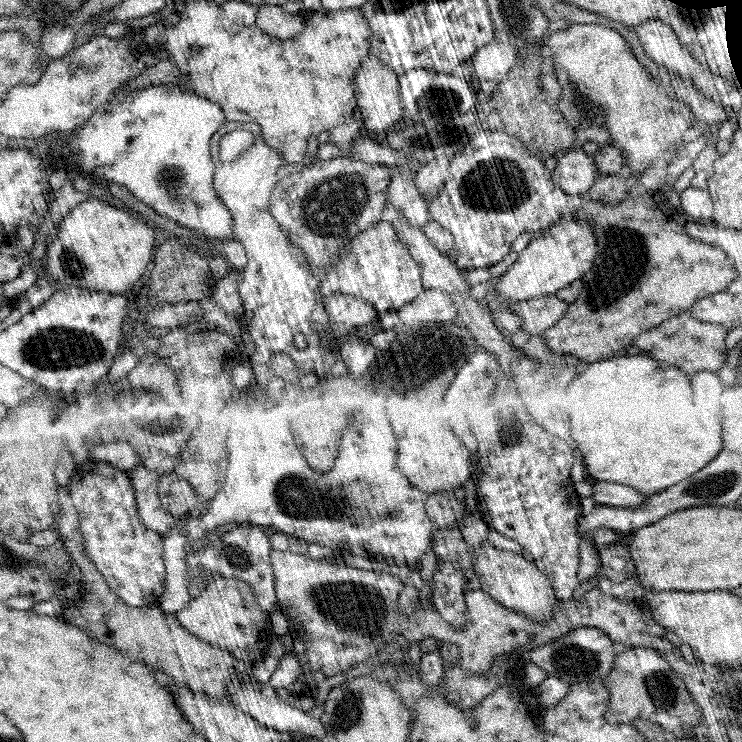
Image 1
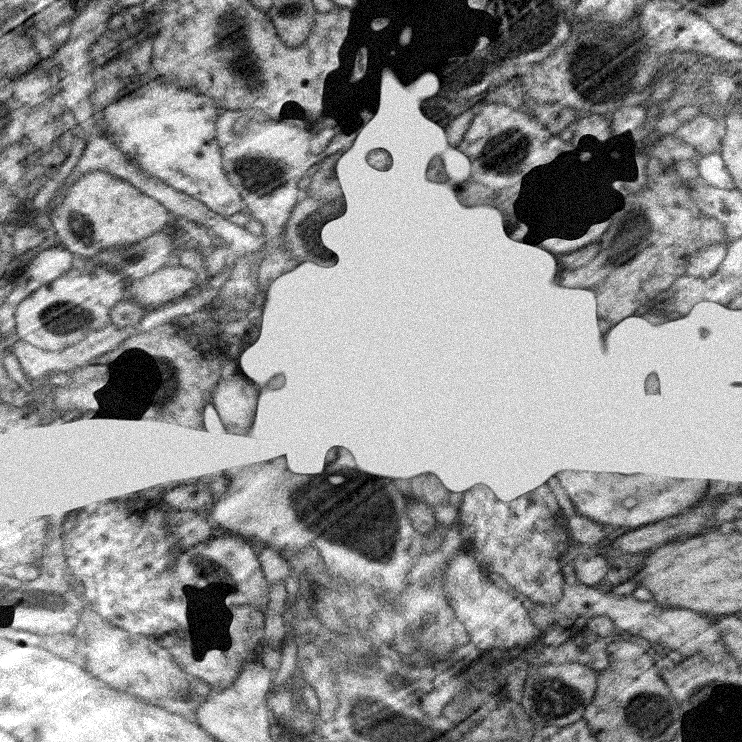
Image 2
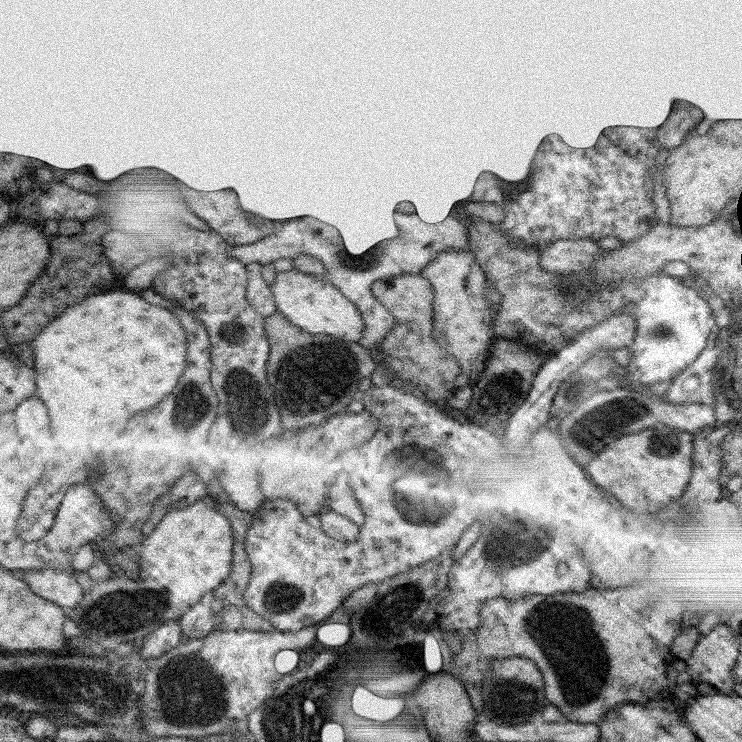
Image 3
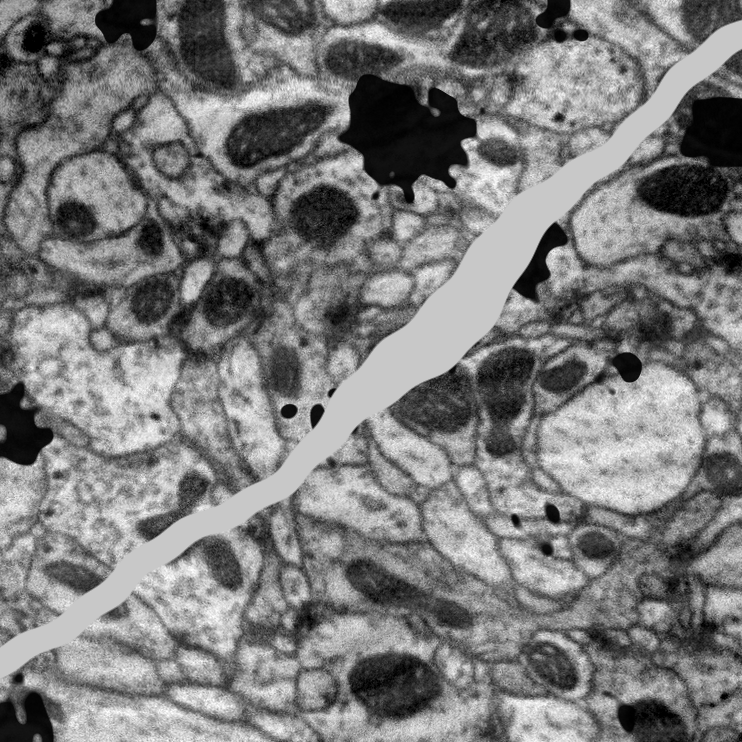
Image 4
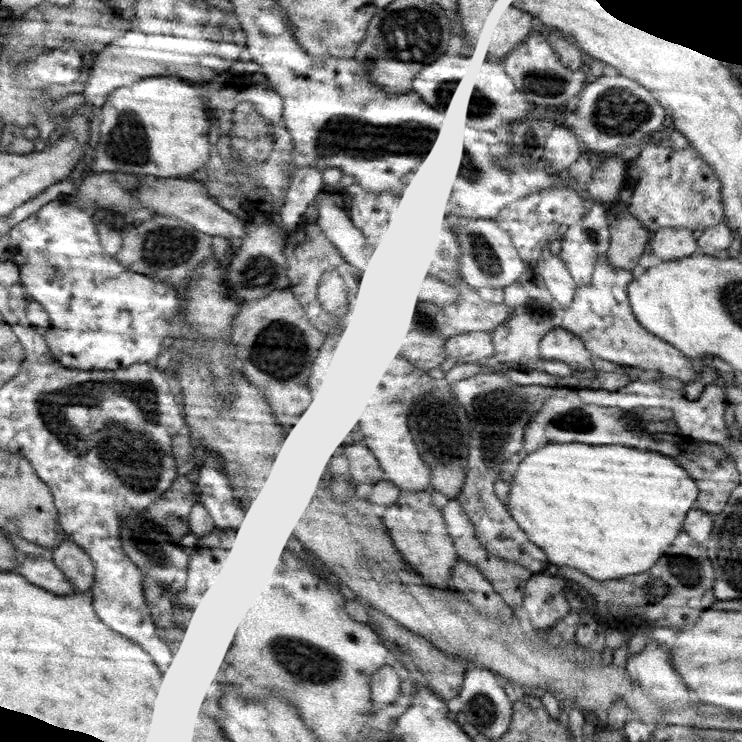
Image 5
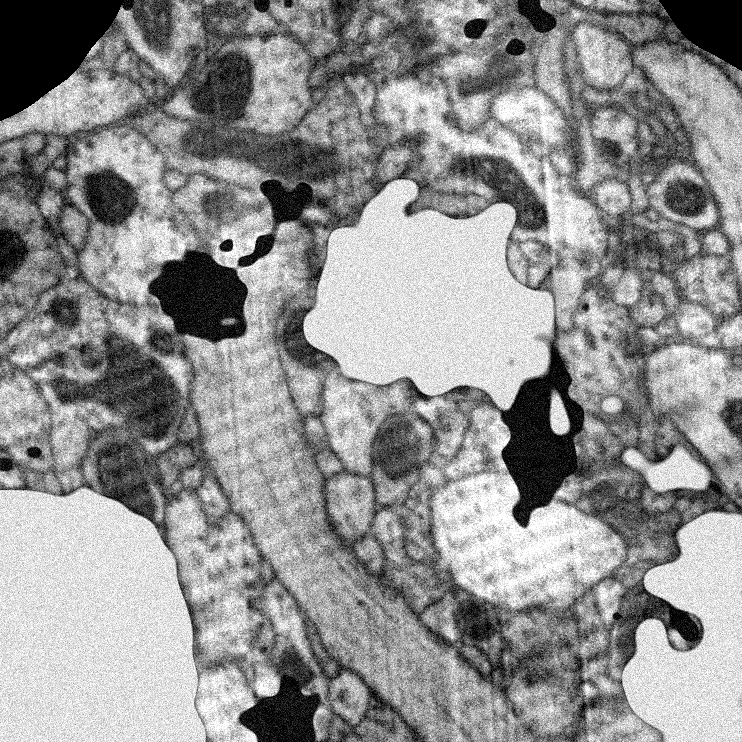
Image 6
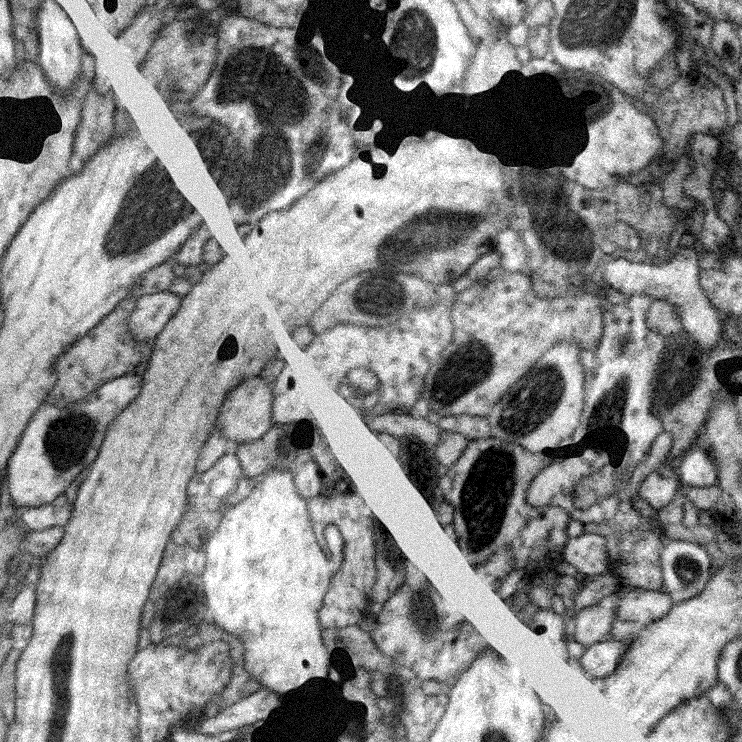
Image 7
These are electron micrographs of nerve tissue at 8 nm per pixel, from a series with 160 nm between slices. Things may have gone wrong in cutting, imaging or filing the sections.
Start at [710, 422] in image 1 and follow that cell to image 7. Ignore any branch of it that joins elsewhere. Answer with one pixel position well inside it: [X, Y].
[263, 576]

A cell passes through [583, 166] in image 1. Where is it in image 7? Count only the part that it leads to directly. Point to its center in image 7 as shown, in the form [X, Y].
[593, 622]

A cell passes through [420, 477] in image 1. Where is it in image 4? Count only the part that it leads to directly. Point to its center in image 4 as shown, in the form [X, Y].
[426, 463]

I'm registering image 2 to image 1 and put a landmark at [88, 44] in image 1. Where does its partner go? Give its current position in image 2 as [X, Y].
[98, 24]

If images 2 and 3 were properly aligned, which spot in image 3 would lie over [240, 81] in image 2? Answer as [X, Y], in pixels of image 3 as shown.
[560, 623]

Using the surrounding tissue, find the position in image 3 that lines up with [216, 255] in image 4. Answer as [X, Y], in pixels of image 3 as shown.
[512, 438]

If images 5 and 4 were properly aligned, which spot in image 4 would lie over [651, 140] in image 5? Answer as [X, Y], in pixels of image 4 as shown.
[538, 47]

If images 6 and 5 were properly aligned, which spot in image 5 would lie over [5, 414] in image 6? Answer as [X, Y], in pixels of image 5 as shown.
[6, 508]

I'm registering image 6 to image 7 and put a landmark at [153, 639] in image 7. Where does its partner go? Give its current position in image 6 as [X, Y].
[500, 661]

